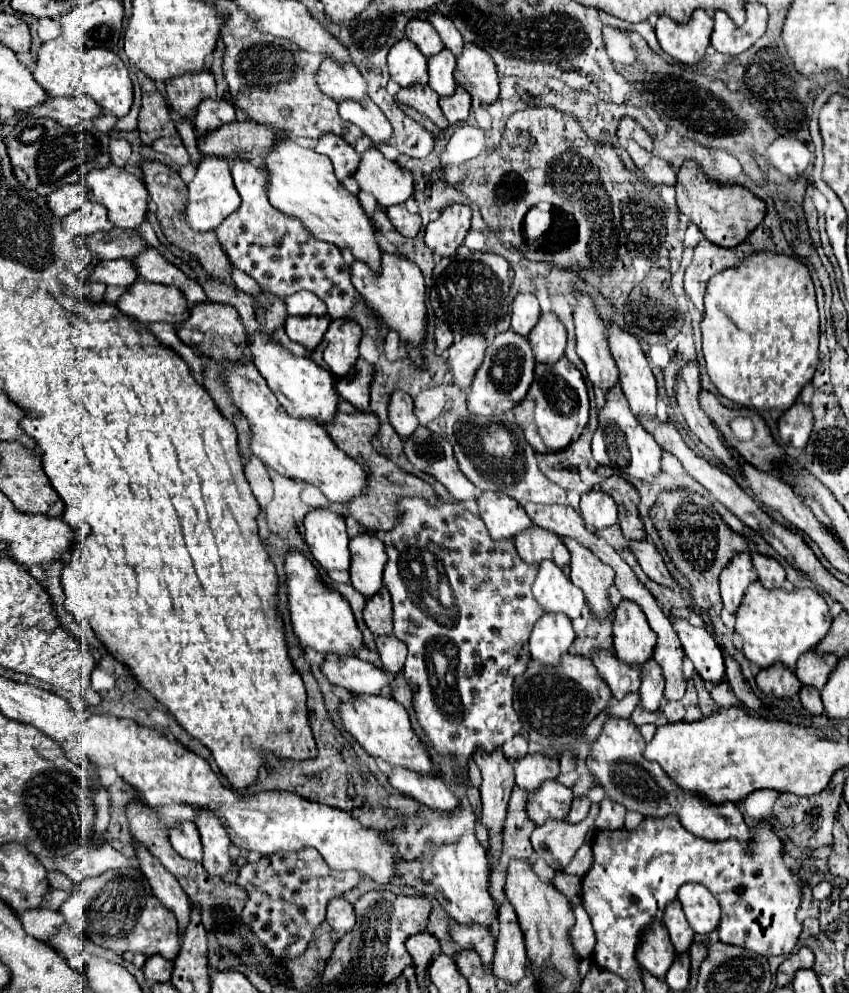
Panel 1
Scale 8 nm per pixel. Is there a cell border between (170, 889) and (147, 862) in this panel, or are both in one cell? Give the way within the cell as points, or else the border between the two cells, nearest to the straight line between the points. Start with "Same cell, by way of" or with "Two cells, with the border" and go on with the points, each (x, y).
Same cell, by way of (164, 891)

